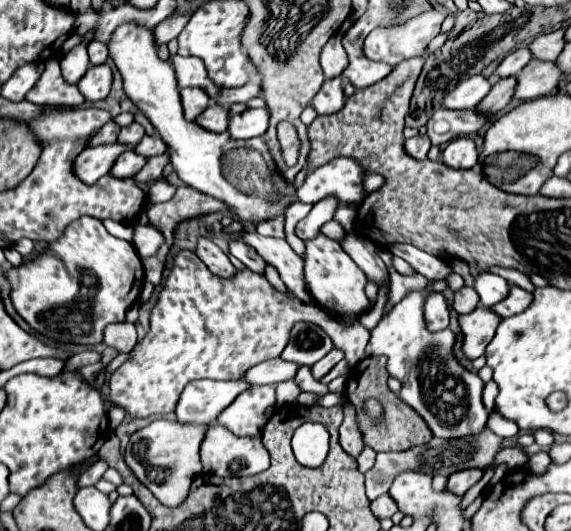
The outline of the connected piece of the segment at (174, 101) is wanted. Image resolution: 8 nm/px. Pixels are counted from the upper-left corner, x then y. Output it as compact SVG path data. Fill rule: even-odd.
M136 24L120 26L114 32L114 38L108 44L108 50L110 50L110 58L114 60L116 68L124 78L124 92L144 112L144 116L158 130L160 138L166 142L170 162L184 184L216 200L222 200L244 224L248 222L258 224L262 220L284 214L286 208L282 208L278 200L266 200L266 196L250 196L250 192L242 192L242 188L234 188L234 184L226 180L226 172L222 172L222 156L226 156L226 152L234 152L238 144L230 140L228 132L222 132L222 134L206 132L204 128L198 128L198 124L188 122L184 118L182 104L180 104L180 88L174 76L174 66L158 58L154 36L148 28L138 28Z

